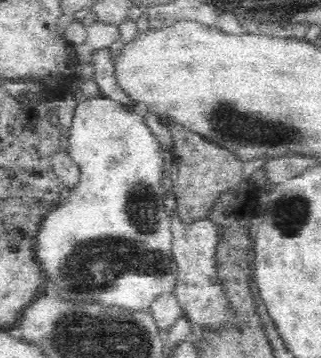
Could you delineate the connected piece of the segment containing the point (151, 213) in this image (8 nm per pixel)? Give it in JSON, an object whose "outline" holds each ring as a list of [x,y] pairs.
{"outline":[[[100,93],[95,98],[81,99],[73,115],[69,141],[68,153],[73,161],[79,165],[80,177],[73,187],[69,188],[69,196],[61,199],[53,210],[50,210],[40,222],[39,230],[34,238],[33,254],[42,280],[48,290],[55,290],[61,300],[71,300],[71,302],[94,302],[103,308],[118,308],[127,313],[147,312],[150,310],[155,298],[162,294],[174,293],[177,286],[175,259],[173,258],[173,235],[170,218],[165,212],[165,188],[163,187],[163,156],[161,155],[161,145],[151,129],[144,123],[144,119],[137,114],[137,111],[128,110],[128,107],[121,105],[116,100],[111,100]]]}

